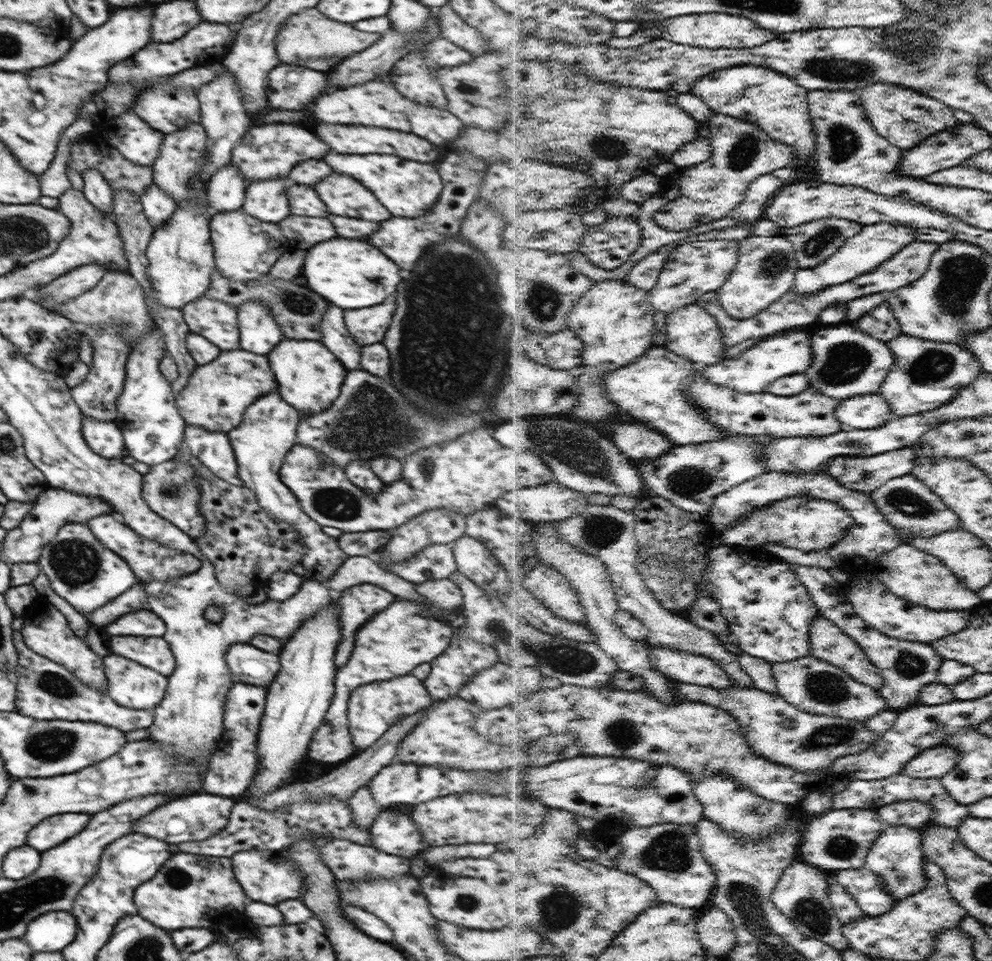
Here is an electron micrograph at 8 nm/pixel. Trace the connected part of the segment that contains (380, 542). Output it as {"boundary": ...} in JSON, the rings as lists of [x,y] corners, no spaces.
{"boundary":[[[370,530],[367,532],[343,533],[337,538],[338,546],[349,556],[369,556],[379,550],[390,538],[390,531]]]}

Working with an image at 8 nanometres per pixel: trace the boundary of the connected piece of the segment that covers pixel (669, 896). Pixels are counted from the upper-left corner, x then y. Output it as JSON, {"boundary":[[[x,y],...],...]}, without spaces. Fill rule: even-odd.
{"boundary":[[[668,822],[638,826],[628,828],[619,839],[623,846],[619,869],[649,882],[658,891],[661,902],[699,908],[714,897],[718,875],[703,853],[702,837],[697,825]]]}

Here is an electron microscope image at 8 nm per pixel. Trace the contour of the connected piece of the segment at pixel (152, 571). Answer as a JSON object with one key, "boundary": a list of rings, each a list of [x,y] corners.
{"boundary":[[[103,514],[102,516],[90,518],[87,526],[94,534],[94,537],[107,549],[113,550],[128,563],[139,582],[144,580],[162,582],[174,580],[179,576],[186,576],[191,572],[196,572],[201,565],[201,562],[194,555],[159,545],[159,542],[138,536],[128,526],[125,526],[115,514]]]}

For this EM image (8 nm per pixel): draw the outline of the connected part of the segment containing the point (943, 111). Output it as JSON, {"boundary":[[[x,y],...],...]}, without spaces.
{"boundary":[[[879,82],[865,88],[860,94],[863,96],[862,104],[866,107],[866,114],[872,120],[872,124],[876,126],[878,132],[906,152],[922,150],[930,137],[946,132],[946,130],[957,129],[958,124],[960,124],[955,117],[957,110],[937,98],[928,96],[913,88],[902,86],[901,84],[884,84],[883,82]]]}

